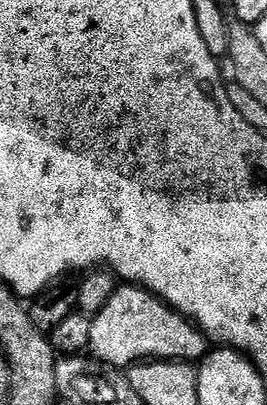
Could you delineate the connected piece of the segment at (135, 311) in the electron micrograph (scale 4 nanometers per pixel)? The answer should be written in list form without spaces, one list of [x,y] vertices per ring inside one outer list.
[[[139,286],[117,287],[115,294],[94,317],[90,332],[90,352],[112,368],[127,370],[134,364],[154,360],[199,362],[208,355],[210,341],[193,321],[176,312],[153,292]]]

